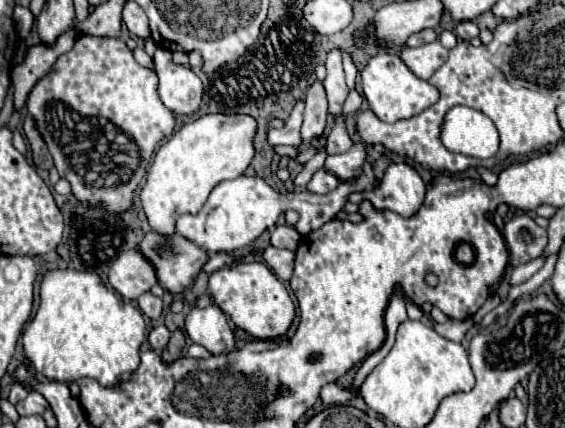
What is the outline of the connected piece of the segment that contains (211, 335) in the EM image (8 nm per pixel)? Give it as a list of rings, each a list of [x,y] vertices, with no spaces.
[[[194,306],[184,320],[184,330],[194,344],[204,346],[212,354],[230,352],[234,348],[234,334],[228,326],[226,314],[216,306]]]

